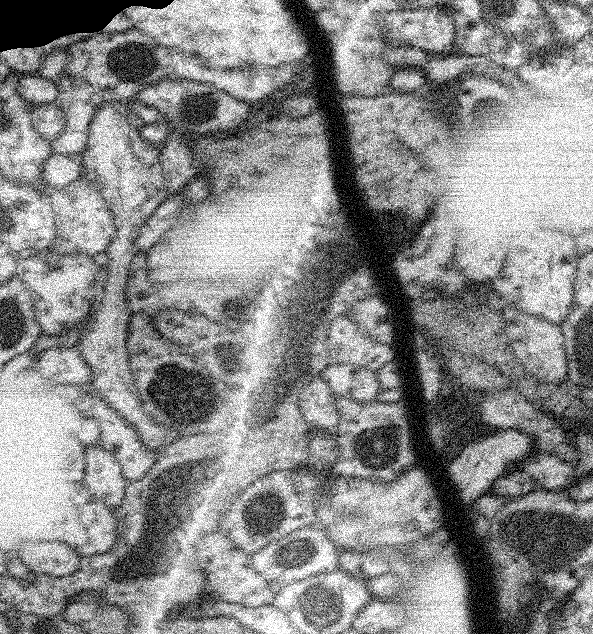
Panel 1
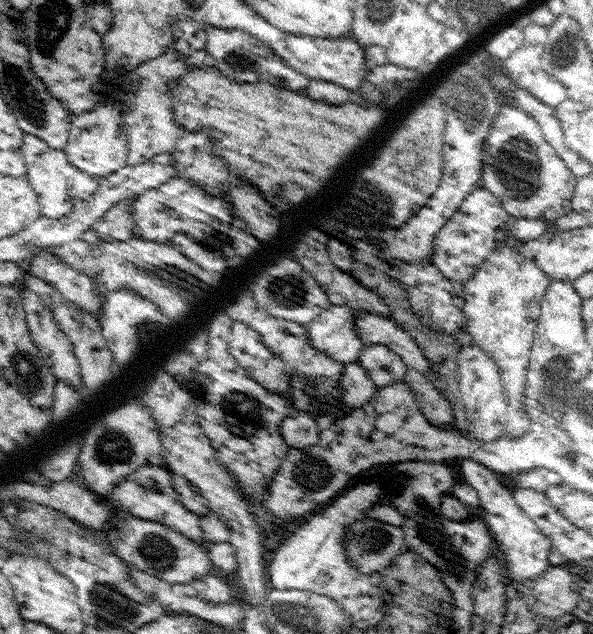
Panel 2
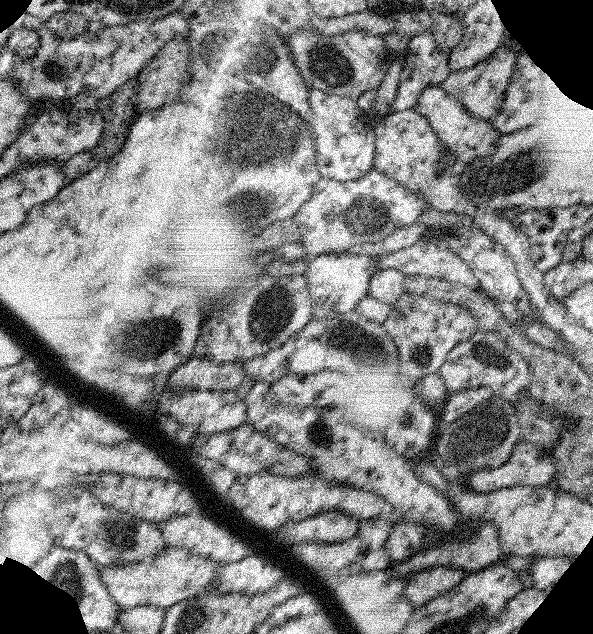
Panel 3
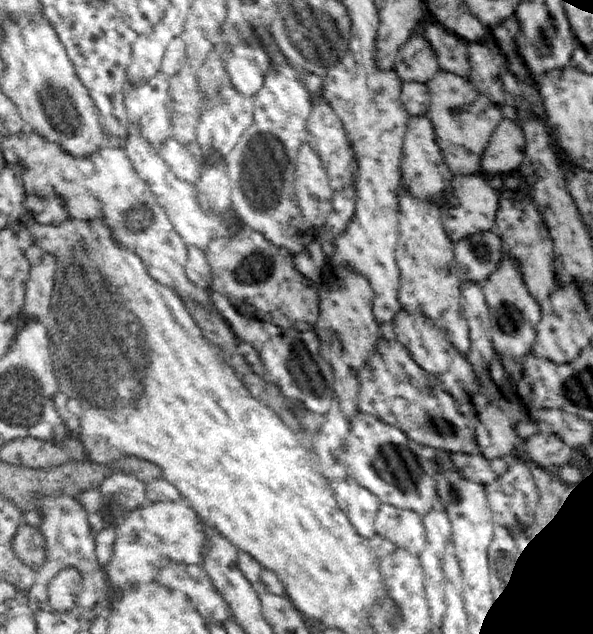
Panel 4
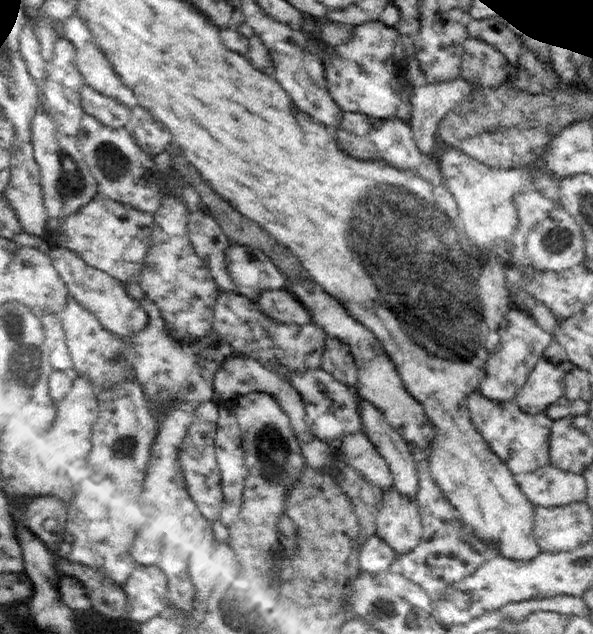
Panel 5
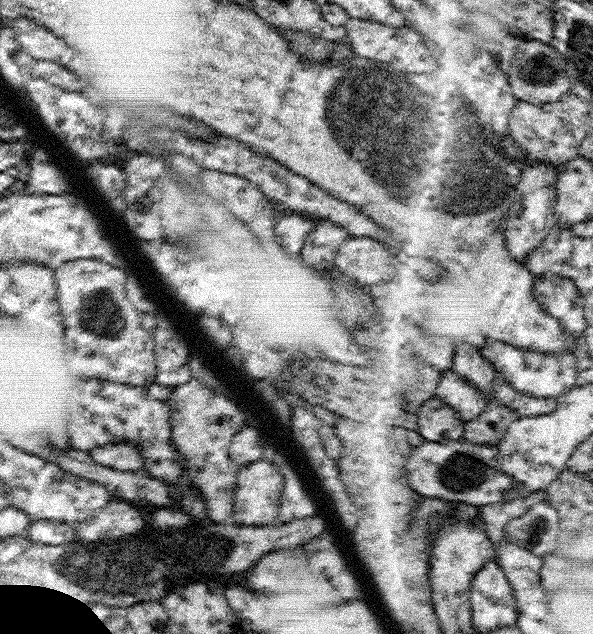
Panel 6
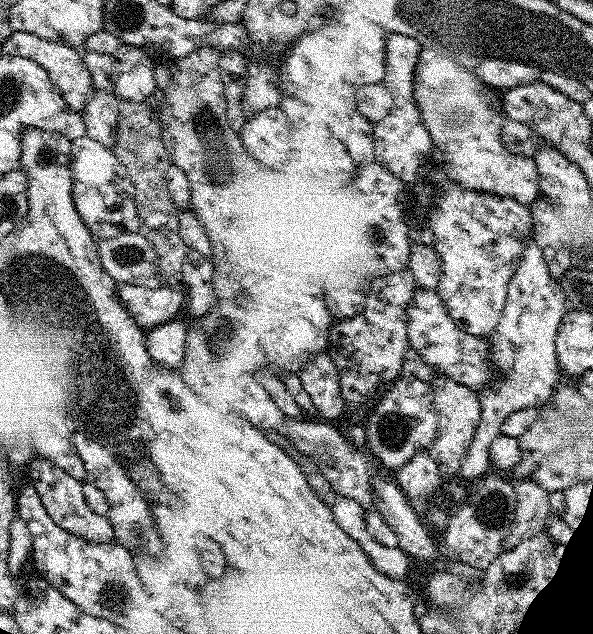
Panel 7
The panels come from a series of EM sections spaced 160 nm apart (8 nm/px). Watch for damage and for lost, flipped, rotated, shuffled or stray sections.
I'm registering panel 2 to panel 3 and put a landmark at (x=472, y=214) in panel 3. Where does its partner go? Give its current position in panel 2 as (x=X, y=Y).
(x=513, y=385)

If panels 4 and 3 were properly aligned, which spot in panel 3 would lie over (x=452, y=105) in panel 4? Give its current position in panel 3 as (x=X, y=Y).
(x=353, y=558)

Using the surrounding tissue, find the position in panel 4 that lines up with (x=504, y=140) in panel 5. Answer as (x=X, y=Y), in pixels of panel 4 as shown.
(x=4, y=461)

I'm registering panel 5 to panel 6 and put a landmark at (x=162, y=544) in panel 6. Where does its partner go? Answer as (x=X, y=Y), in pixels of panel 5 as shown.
(x=60, y=615)

